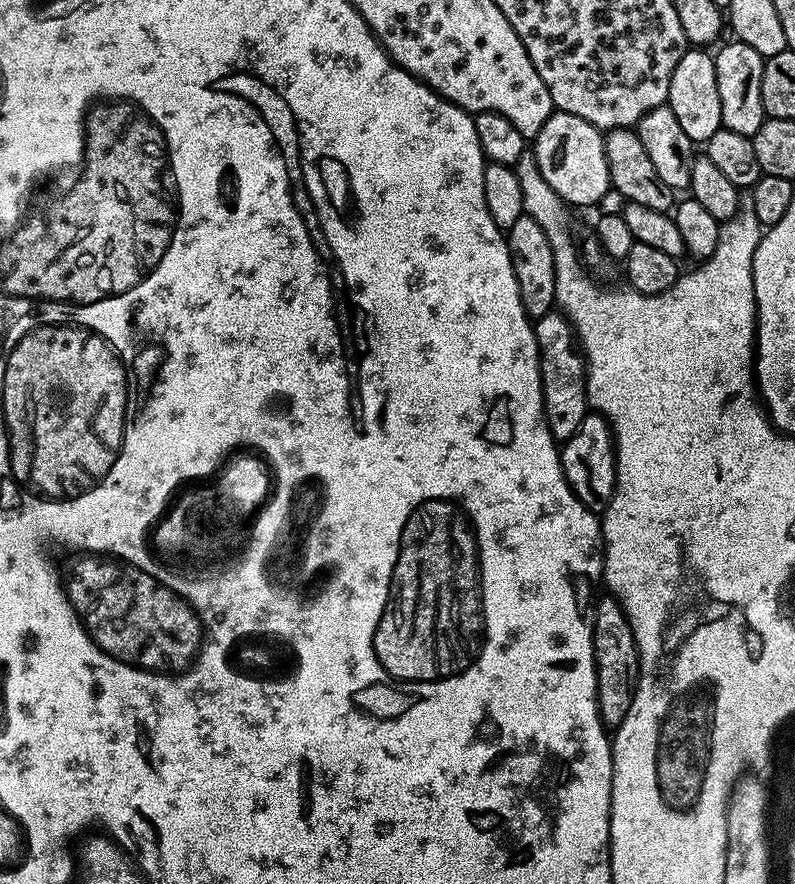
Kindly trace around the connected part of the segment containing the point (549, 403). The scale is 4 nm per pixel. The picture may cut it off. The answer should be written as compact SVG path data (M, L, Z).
M553 310L535 321L540 347L540 373L544 379L544 410L553 436L557 441L569 440L590 414L588 403L588 365L578 343L576 330L567 316Z

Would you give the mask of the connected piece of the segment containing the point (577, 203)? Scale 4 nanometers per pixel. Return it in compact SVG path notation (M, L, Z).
M554 110L531 145L530 151L542 170L542 178L546 178L554 194L561 196L573 209L599 205L602 194L612 187L604 138L605 133L586 122L586 118Z

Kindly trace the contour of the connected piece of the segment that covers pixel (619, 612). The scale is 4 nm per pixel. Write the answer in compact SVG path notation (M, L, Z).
M604 594L596 604L596 617L593 615L590 623L596 659L600 717L609 729L614 730L626 718L626 710L630 710L630 702L634 702L636 682L640 679L640 651L636 649L634 630L630 628L624 607L615 596Z

